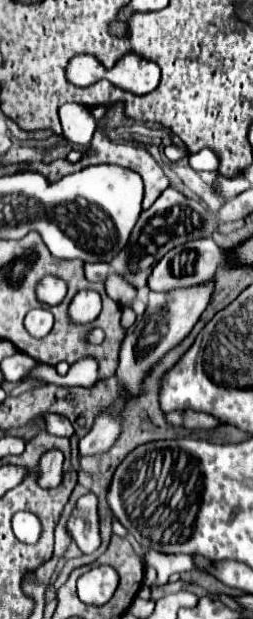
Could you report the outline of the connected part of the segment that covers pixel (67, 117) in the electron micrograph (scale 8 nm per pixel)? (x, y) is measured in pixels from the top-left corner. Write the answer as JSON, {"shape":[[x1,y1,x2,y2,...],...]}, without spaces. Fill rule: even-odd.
{"shape":[[65,103,61,109,63,137,75,145,89,145,95,133,95,119,79,103]]}

